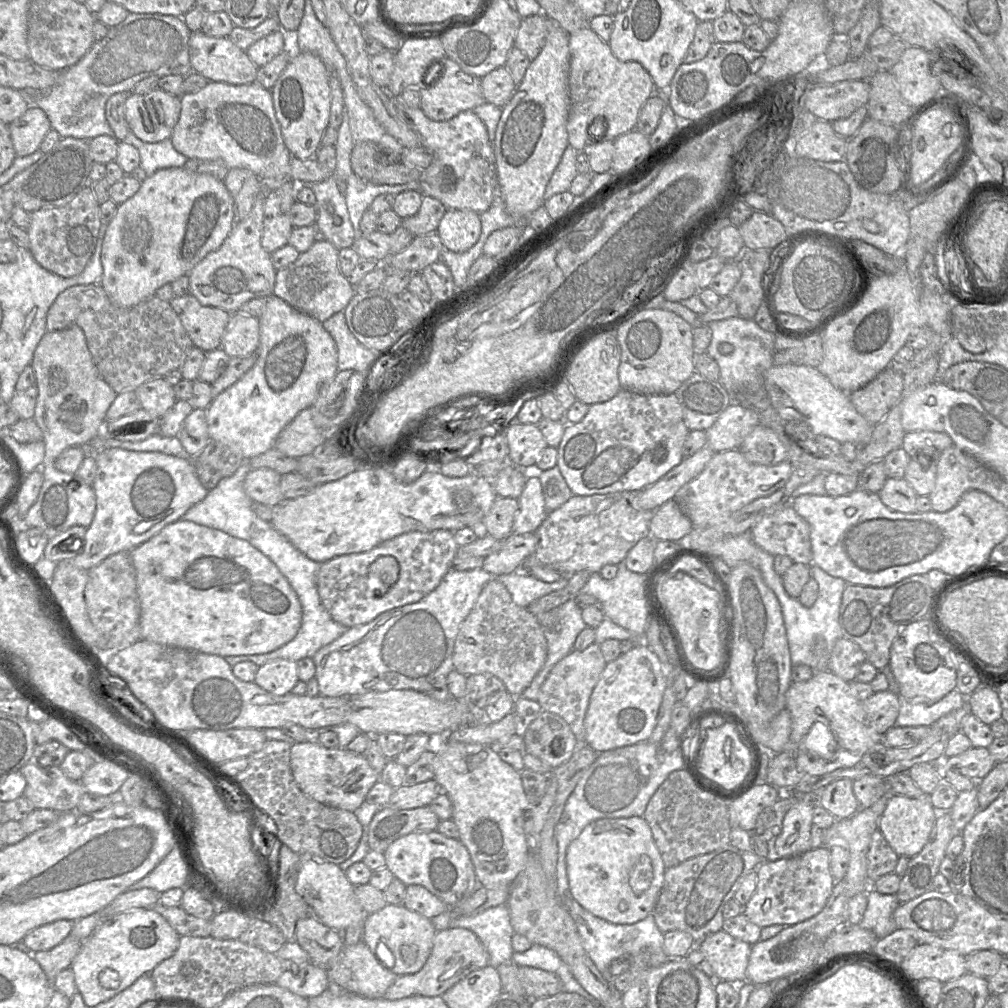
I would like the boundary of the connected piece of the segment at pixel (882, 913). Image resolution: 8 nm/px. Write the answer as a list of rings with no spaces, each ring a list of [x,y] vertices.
[[[875,889],[867,895],[867,907],[859,926],[873,931],[878,939],[882,939],[897,929],[893,913],[900,905],[896,894],[880,894]]]

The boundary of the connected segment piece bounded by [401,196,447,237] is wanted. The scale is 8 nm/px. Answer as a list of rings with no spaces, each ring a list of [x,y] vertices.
[[[423,196],[418,212],[402,219],[401,226],[407,229],[414,237],[436,232],[437,227],[447,208],[438,199]]]

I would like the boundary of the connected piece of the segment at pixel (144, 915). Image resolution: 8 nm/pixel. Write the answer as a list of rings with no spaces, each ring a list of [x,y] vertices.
[[[152,908],[129,909],[105,920],[82,942],[70,965],[84,1003],[95,1007],[131,986],[145,973],[151,973],[158,964],[174,955],[179,939],[166,919]]]

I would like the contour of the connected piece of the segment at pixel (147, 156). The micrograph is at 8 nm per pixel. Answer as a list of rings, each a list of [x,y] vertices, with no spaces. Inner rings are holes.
[[[129,130],[122,142],[131,144],[138,150],[140,166],[147,176],[164,168],[184,167],[188,160],[186,156],[174,148],[170,138],[155,143],[148,143],[140,140]]]

